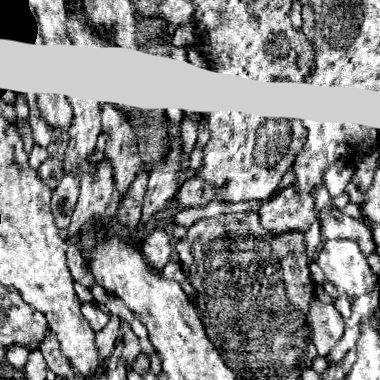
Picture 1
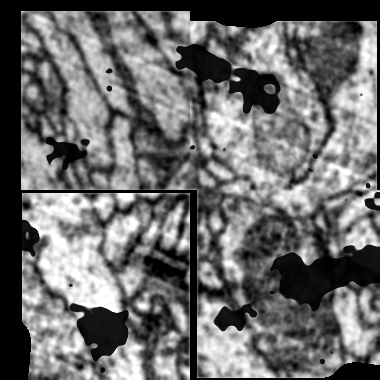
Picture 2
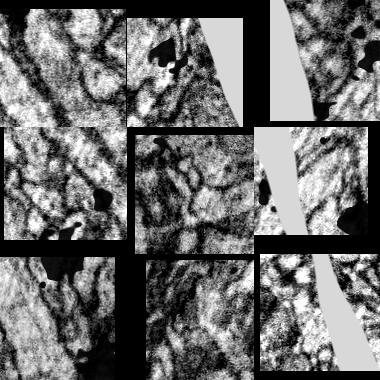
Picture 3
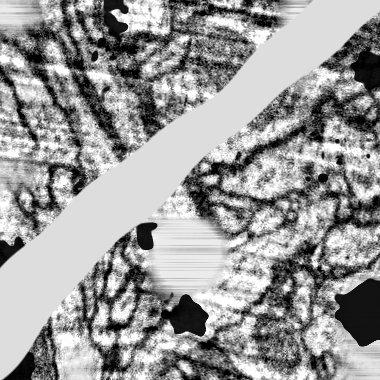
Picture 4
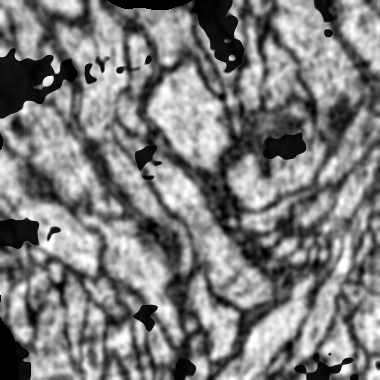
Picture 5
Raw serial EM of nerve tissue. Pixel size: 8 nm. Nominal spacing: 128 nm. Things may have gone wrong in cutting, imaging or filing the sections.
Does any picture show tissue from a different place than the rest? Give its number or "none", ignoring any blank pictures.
none

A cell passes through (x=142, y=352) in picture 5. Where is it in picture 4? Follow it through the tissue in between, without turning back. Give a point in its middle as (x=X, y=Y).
(x=62, y=188)

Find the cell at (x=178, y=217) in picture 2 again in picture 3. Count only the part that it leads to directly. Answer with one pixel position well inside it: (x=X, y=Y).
(x=84, y=276)

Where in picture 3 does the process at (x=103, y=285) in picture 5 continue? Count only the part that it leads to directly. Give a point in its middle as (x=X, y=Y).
(x=46, y=198)

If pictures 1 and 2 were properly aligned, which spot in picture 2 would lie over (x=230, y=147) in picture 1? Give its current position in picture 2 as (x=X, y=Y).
(x=235, y=145)

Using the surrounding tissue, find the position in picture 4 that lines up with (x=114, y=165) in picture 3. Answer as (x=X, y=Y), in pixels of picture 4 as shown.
(x=97, y=124)

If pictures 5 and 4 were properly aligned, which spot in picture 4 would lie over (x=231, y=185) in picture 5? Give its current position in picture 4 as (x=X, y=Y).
(x=174, y=105)

